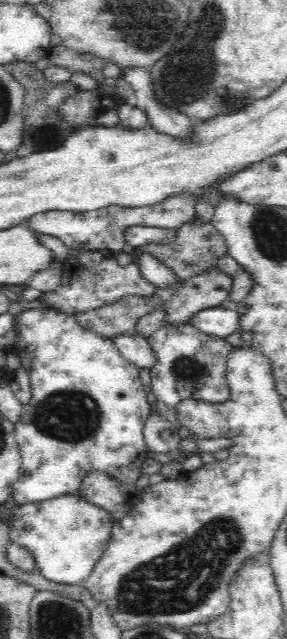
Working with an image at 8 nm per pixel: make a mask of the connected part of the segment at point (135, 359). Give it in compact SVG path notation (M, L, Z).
M119 335L112 339L127 362L151 370L157 364L157 355L148 339L139 335Z

